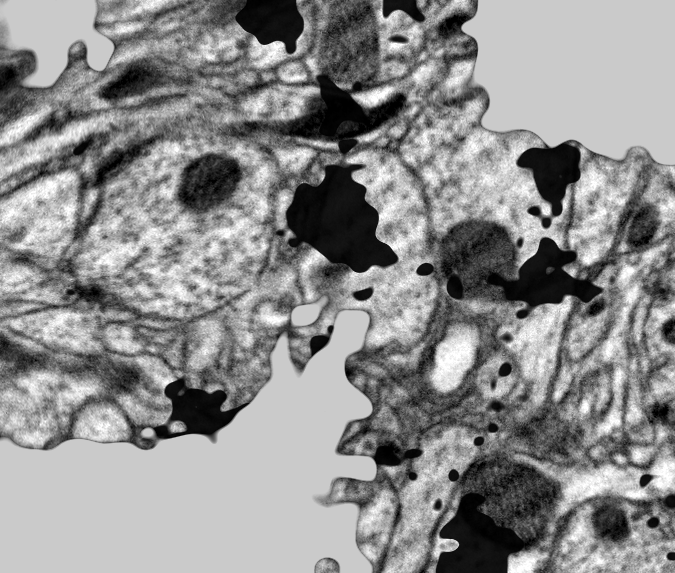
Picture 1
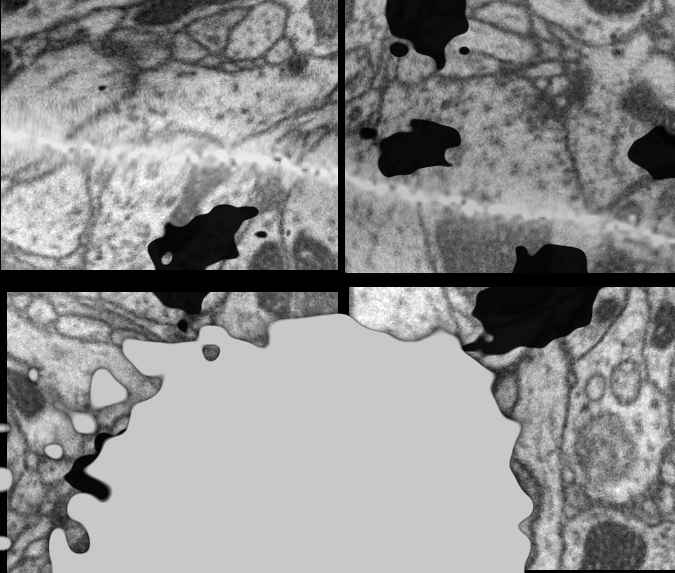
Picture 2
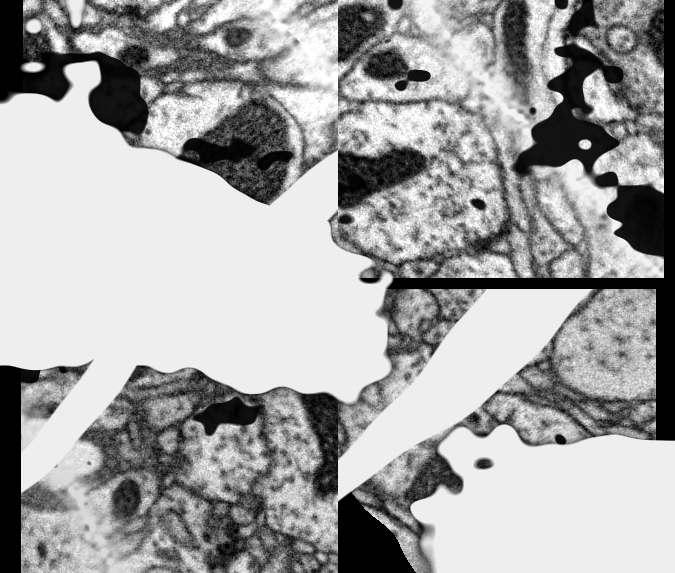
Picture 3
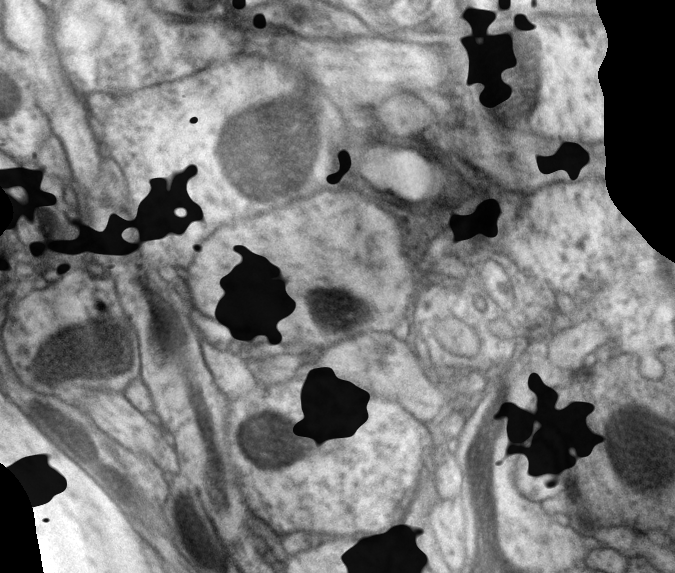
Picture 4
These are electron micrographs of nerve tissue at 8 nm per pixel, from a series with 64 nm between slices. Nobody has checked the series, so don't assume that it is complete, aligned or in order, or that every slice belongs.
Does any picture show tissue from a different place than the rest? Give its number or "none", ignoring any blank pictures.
none

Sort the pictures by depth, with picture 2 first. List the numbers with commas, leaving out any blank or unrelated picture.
2, 3, 4, 1

